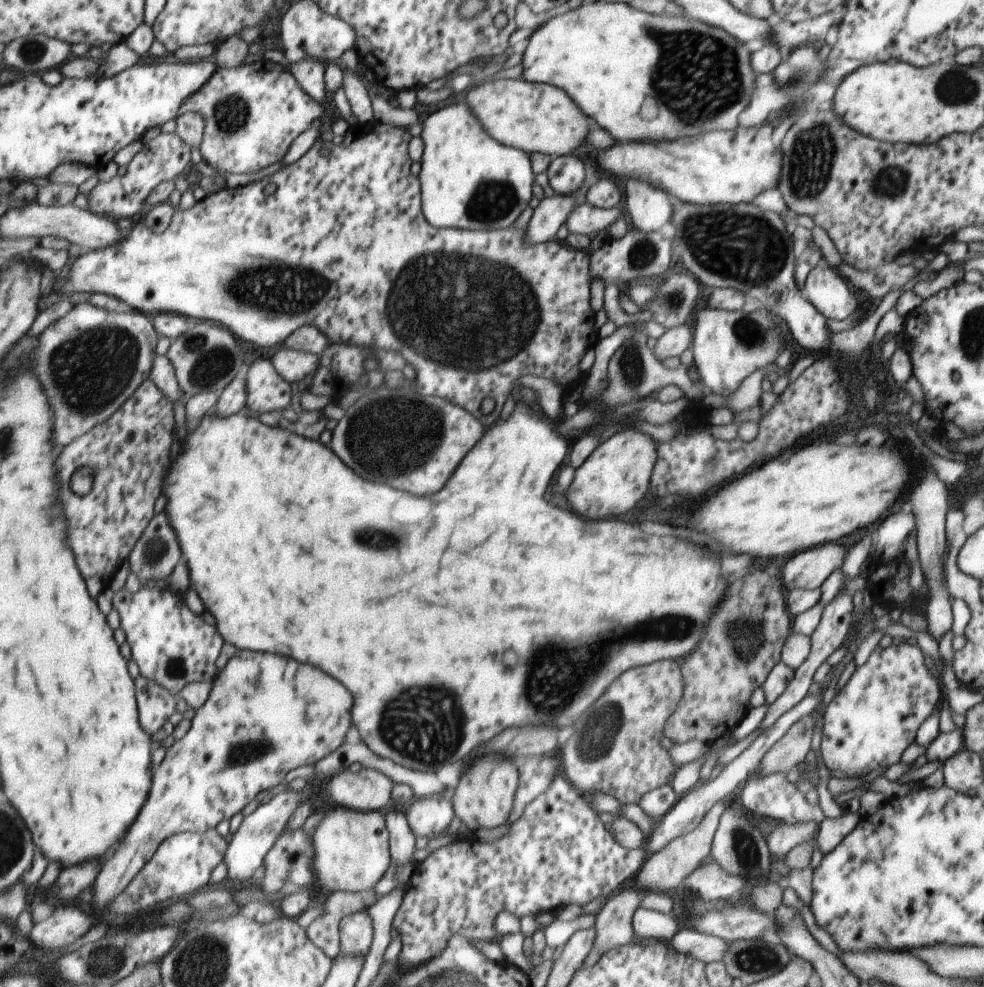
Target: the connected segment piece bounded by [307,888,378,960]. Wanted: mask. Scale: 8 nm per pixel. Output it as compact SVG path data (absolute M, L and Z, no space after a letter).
M374 888L364 892L332 891L324 902L323 915L307 928L311 939L334 960L342 952L341 924L346 916L366 911L378 902Z

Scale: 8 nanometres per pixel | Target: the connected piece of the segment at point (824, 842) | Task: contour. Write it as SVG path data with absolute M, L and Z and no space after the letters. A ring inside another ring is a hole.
M861 812L842 814L835 818L825 818L819 825L817 845L823 855L830 855L856 827L859 826Z

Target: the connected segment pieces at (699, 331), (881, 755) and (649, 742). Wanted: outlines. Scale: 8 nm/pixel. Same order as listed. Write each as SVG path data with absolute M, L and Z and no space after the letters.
M700 303L692 324L695 325L692 350L696 370L702 383L718 396L734 394L752 372L775 364L781 353L782 338L776 332L776 325L758 311L720 310Z
M896 640L890 646L876 646L868 660L856 668L848 682L839 690L834 698L823 708L824 725L821 738L821 752L824 764L828 770L846 772L848 778L863 778L872 770L889 767L900 762L902 752L914 744L916 731L920 724L930 716L940 700L941 679L932 676L926 666L922 650L916 642L908 644Z
M659 660L647 667L624 672L616 684L578 720L575 734L562 748L564 774L572 784L589 795L608 794L620 804L638 802L638 798L654 788L671 784L679 769L668 749L662 748L660 736L664 722L676 710L682 696L680 664Z

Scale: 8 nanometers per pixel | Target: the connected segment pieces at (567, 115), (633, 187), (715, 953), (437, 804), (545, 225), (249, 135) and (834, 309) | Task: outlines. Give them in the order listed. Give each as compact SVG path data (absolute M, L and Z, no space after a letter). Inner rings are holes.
M498 78L487 83L475 83L470 86L466 102L471 106L475 116L482 122L487 132L503 145L521 148L524 152L547 154L553 158L559 157L560 154L573 152L584 140L584 136L591 132L590 124L595 126L594 122L588 122L588 118L591 117L583 112L567 92L564 92L564 89L546 83L532 83L522 78Z
M636 178L626 180L626 209L635 228L642 232L656 232L672 220L674 205L664 190Z
M689 927L678 932L670 942L677 952L693 956L705 964L723 962L729 943L724 938L704 934Z
M444 795L415 798L404 812L416 837L431 838L442 834L454 820L454 809Z
M584 186L579 192L572 192L568 196L556 193L540 201L530 222L525 226L528 244L540 244L554 239L558 228L567 222L568 216L576 210L579 202L585 200L588 190Z
M264 58L254 64L244 64L238 68L221 68L216 71L212 80L198 94L187 100L184 108L180 110L180 116L192 111L203 113L206 119L205 137L201 148L204 160L222 172L252 174L276 162L282 162L296 140L312 129L316 120L324 116L326 108L324 103L304 90L291 69Z
M815 266L804 282L804 296L822 316L844 320L856 312L858 300L854 291L836 268Z

